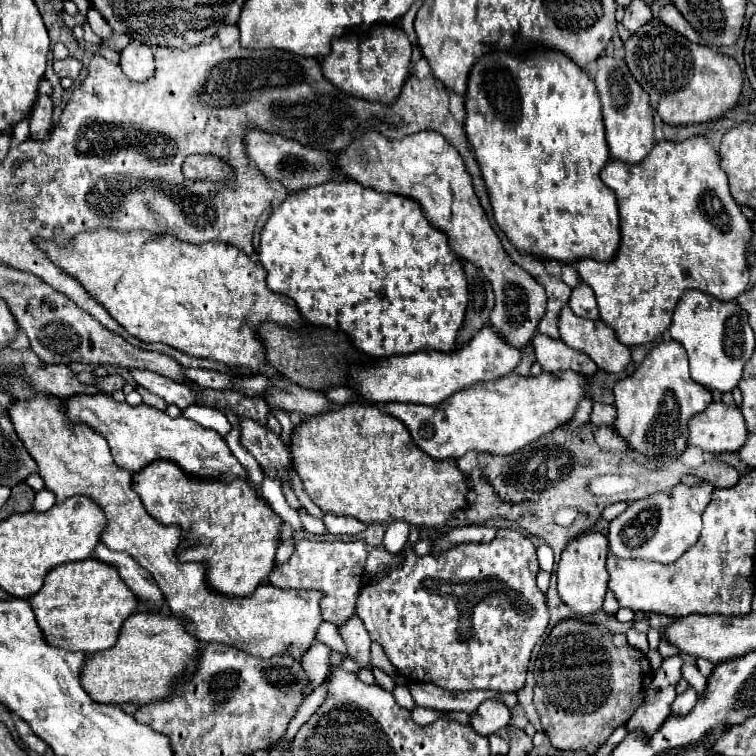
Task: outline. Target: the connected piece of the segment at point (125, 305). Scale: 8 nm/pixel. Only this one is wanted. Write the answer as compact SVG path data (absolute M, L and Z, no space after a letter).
M96 228L96 230L90 230L90 232L82 232L78 236L74 236L68 244L60 246L58 242L52 242L52 240L42 240L42 238L36 238L34 240L38 244L38 248L42 248L46 252L46 256L50 258L50 262L54 262L58 268L62 268L68 276L72 278L78 278L78 282L82 284L82 288L86 288L86 292L106 308L106 312L134 338L142 340L142 342L160 342L160 344L166 344L166 346L172 346L188 356L198 356L198 358L208 358L208 360L216 360L216 362L222 362L222 364L238 364L238 366L244 366L244 368L250 368L254 372L260 370L260 366L266 364L266 358L264 358L264 344L258 340L258 336L254 334L256 326L262 324L262 322L268 322L268 320L274 320L278 324L286 324L290 328L300 328L302 324L302 316L298 314L298 308L294 304L294 300L286 298L284 294L278 294L268 290L266 288L266 272L264 268L258 264L258 262L252 262L240 248L234 248L230 244L224 244L224 242L206 242L206 244L190 244L190 242L184 242L184 240L178 240L176 236L172 234L166 234L166 232L148 232L148 230L134 230L134 232L116 232L116 230L110 230L110 228Z

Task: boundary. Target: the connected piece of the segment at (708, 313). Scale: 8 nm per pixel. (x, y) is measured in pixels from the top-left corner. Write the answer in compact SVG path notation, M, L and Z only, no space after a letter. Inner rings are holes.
M686 290L674 310L670 336L680 342L690 360L690 376L708 390L732 392L742 376L746 360L754 352L754 332L746 312L736 302L720 302L700 290Z

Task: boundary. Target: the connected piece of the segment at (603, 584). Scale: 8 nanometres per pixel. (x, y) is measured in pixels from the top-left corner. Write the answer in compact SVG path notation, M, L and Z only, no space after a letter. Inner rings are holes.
M600 532L580 534L578 538L570 540L562 552L558 562L558 594L564 604L568 604L576 614L592 614L602 608L604 594L608 590L608 570L606 570L606 556L608 556L608 540Z

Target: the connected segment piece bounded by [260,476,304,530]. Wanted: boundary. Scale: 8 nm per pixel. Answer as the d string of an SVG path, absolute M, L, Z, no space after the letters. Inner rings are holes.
M266 476L260 490L262 490L262 494L264 494L264 500L266 500L266 502L272 506L272 510L282 518L282 522L290 524L292 530L304 530L298 512L288 506L288 502L286 502L286 498L284 498L284 494L282 494L282 488L280 488L280 484L278 484L278 480L274 482L272 478Z

